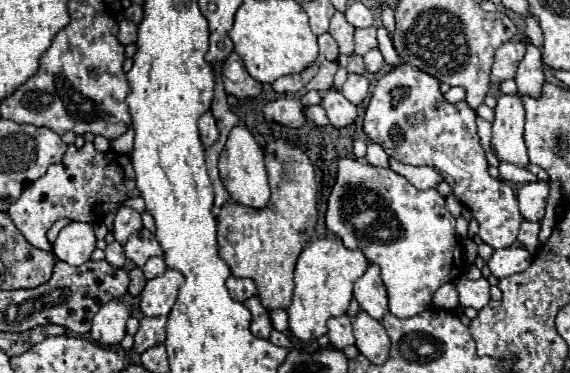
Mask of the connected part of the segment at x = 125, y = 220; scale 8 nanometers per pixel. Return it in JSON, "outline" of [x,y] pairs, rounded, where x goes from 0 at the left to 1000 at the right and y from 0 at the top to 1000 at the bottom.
{"outline":[[[212,552],[209,568],[202,574],[202,601],[198,601],[198,633],[209,654],[219,654],[226,627],[240,622],[244,611],[251,611],[247,595],[247,574],[226,552]]]}

